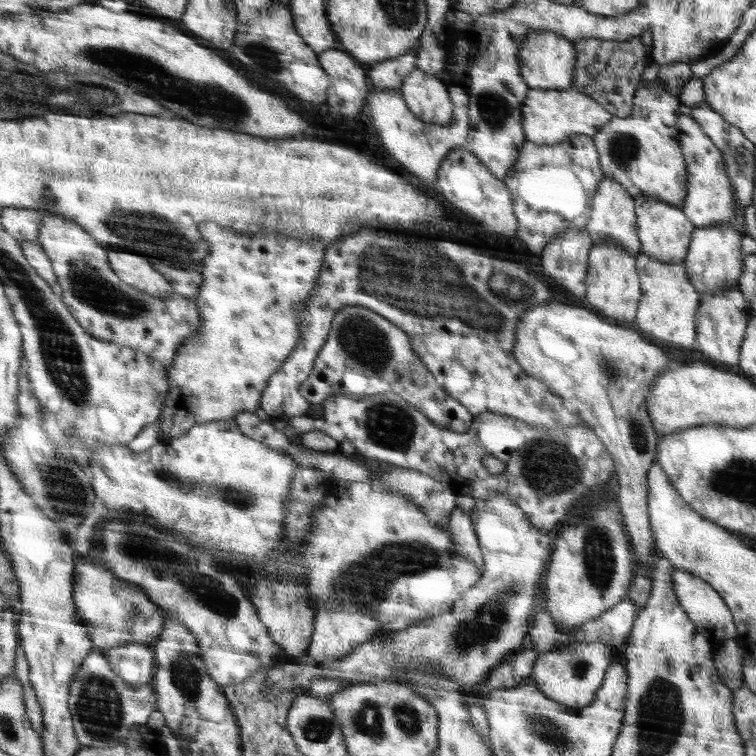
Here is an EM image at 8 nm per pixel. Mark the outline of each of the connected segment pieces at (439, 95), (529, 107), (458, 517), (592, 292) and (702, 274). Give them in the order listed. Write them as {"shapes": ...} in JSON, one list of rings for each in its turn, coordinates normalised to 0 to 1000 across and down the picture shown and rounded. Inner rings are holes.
{"shapes":[[[[552,91],[537,99],[528,115],[537,138],[556,159],[566,164],[593,165],[602,144],[594,124],[594,111],[578,101]]],[[[759,114],[753,118],[701,118],[693,140],[694,185],[708,192],[731,192],[754,179],[784,181],[812,153],[782,127],[769,123]]],[[[603,669],[601,675],[598,675],[594,687],[594,701],[601,714],[603,734],[610,734],[619,741],[624,741],[639,758],[640,741],[622,680],[623,679],[612,676]]],[[[792,321],[779,333],[778,389],[775,399],[791,415],[813,427],[837,431],[847,405],[849,382],[841,353],[841,340],[817,321]]],[[[947,295],[939,300],[921,299],[910,337],[902,348],[910,357],[918,381],[929,388],[929,393],[944,389],[944,385],[960,385],[971,377],[976,378],[981,362],[981,316],[976,302],[963,295]]]]}

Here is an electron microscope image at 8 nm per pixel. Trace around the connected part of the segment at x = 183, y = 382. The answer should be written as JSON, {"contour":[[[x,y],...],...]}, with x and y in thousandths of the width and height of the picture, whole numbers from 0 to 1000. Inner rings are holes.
{"contour":[[[284,294],[267,295],[265,303],[267,312],[280,324],[265,357],[270,373],[262,392],[254,394],[266,411],[267,429],[262,439],[235,460],[228,484],[221,485],[225,517],[213,556],[206,556],[213,563],[209,582],[214,587],[234,581],[262,562],[308,556],[315,545],[339,545],[356,503],[398,452],[399,409],[409,399],[415,380],[421,380],[430,347],[431,333],[423,317],[381,313],[378,344],[378,331],[370,323],[370,312],[362,312],[362,308],[340,308],[331,315]]]}

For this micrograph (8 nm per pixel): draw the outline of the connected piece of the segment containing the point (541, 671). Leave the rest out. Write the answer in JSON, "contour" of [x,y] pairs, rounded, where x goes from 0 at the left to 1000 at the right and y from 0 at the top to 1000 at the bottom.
{"contour":[[[751,851],[734,860],[713,864],[704,892],[694,897],[696,901],[709,899],[714,911],[728,925],[738,931],[757,937],[772,937],[790,921],[800,894],[807,884],[807,862],[799,852],[786,851]]]}

